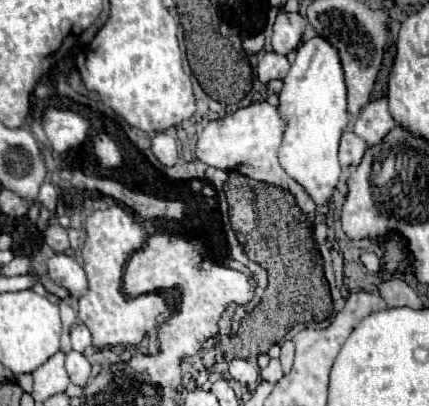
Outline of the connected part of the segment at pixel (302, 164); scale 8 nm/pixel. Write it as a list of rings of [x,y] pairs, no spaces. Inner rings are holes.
[[[321,36],[305,40],[283,82],[285,86],[279,94],[279,110],[283,118],[287,118],[287,130],[279,150],[279,162],[317,206],[327,206],[341,176],[337,160],[339,138],[349,124],[347,88],[335,48]]]

